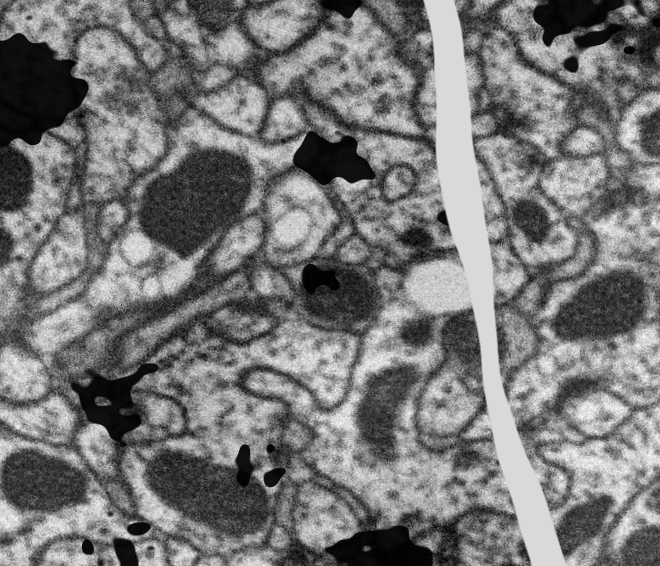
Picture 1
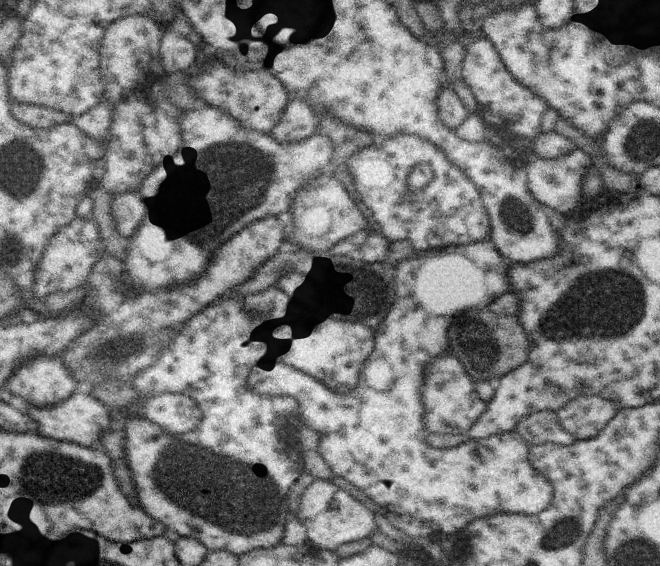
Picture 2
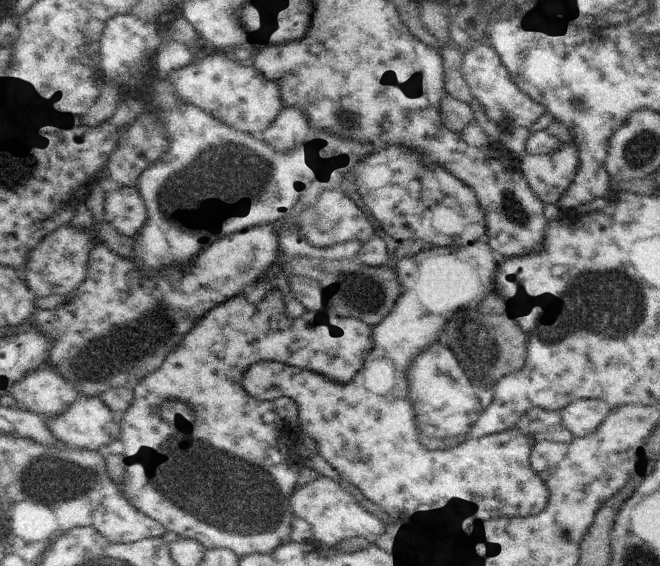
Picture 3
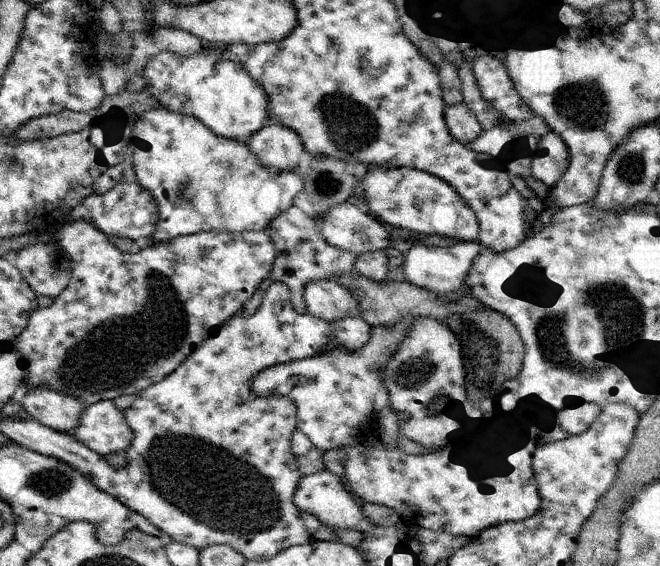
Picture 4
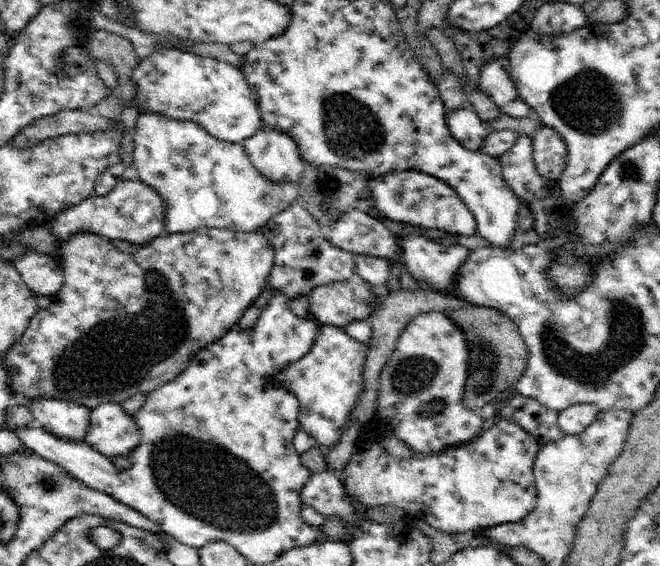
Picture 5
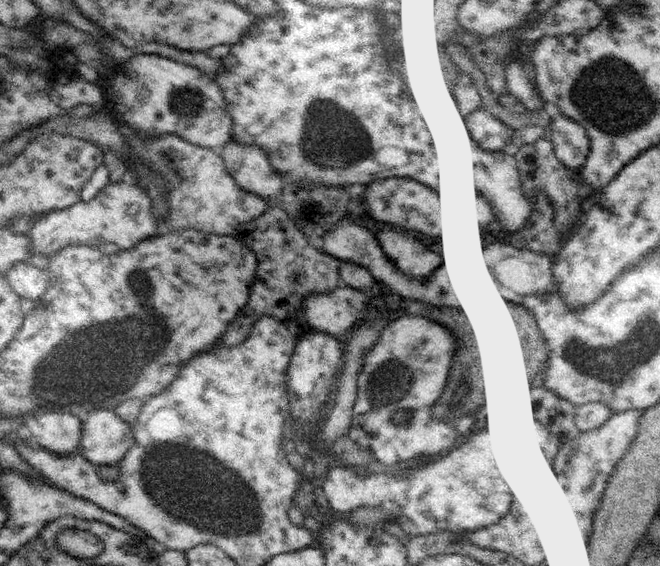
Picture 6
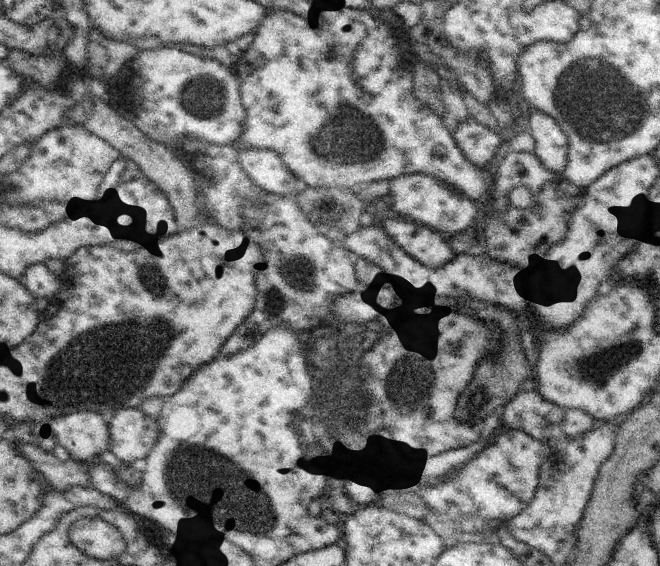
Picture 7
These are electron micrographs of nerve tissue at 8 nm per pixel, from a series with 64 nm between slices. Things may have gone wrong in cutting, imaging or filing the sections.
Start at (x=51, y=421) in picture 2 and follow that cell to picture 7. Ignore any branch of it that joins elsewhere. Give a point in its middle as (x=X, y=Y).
(x=133, y=433)

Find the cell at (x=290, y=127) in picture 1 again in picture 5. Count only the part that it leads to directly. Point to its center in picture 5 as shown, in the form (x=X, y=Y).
(x=273, y=154)

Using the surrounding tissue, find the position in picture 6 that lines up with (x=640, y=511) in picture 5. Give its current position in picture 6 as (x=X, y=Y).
(x=656, y=507)

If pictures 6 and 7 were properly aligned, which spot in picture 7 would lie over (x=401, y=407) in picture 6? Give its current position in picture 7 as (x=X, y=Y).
(x=425, y=400)

